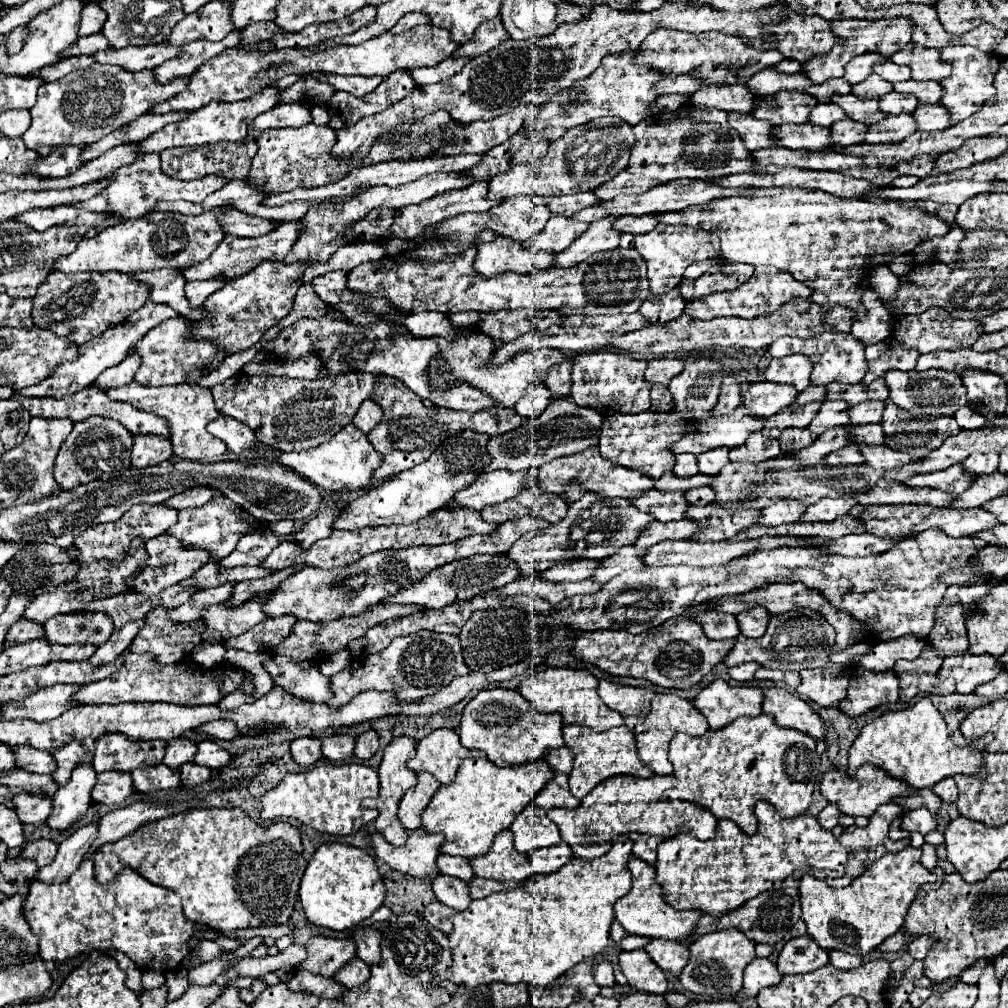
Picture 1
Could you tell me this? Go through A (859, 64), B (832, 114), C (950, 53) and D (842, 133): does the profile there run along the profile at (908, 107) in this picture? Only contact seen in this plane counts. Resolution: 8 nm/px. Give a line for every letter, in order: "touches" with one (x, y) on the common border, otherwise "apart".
A: apart
B: apart
C: apart
D: apart

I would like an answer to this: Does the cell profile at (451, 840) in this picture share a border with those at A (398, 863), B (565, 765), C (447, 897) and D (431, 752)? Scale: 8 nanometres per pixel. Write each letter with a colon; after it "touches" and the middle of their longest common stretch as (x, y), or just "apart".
A: touches (436, 832)
B: touches (549, 765)
C: apart
D: touches (459, 766)

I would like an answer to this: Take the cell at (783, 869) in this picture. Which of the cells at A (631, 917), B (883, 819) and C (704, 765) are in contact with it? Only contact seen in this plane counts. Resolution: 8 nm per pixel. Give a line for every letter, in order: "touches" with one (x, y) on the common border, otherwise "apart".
A: touches (666, 901)
B: touches (841, 844)
C: touches (757, 818)

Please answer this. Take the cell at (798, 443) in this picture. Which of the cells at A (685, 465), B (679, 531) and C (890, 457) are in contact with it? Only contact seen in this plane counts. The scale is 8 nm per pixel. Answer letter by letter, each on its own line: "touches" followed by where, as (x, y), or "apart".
A: apart
B: apart
C: apart

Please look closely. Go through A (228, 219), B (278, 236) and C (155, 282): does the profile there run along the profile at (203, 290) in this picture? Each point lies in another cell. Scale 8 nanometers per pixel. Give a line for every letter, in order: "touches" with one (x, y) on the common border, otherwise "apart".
A: apart
B: touches (206, 279)
C: touches (187, 299)

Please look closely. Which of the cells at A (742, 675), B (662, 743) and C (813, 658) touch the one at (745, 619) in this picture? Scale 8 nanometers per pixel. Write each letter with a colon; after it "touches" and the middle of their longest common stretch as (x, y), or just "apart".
A: apart
B: apart
C: touches (758, 637)

